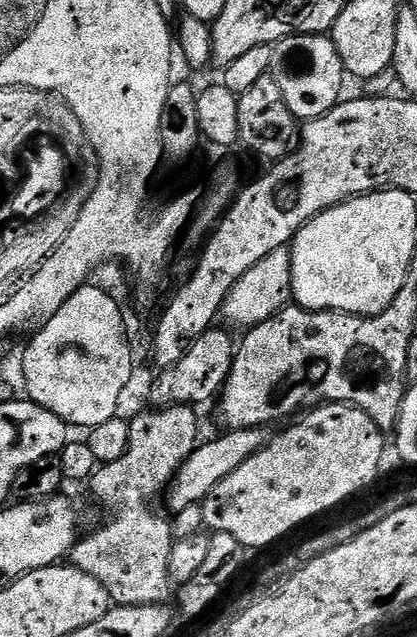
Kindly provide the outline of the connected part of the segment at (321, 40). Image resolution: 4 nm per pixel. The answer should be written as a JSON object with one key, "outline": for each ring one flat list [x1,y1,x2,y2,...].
{"outline":[[300,33,277,42,272,51,272,67,269,76,276,79,284,95,284,103,288,103,288,111,292,111,292,115,302,123,315,121,317,117,332,111,332,107,337,105,343,96,342,60,333,40,326,35]]}

